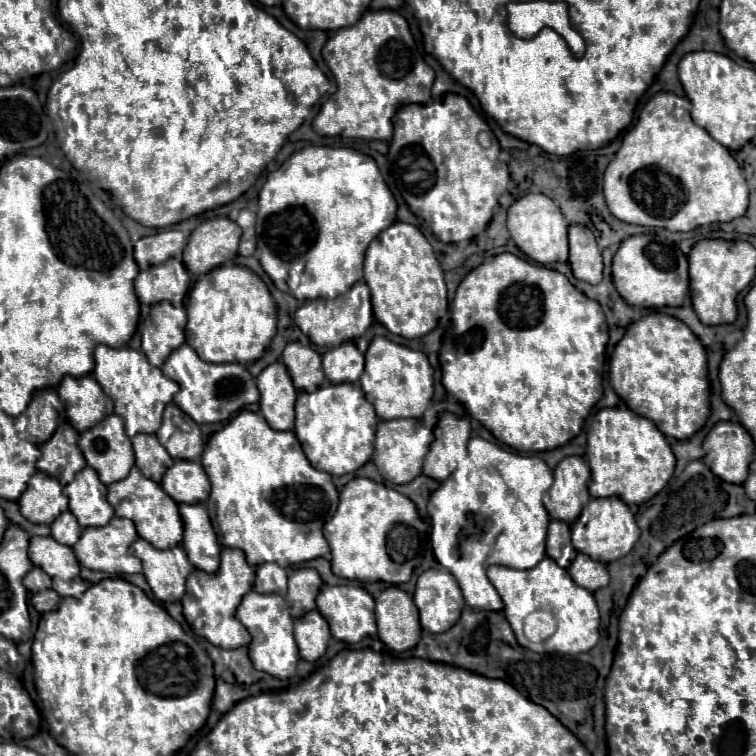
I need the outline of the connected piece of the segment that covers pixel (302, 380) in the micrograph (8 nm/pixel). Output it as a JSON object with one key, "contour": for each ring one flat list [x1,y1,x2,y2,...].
{"contour":[[298,341,288,343,282,353,282,363,288,367,294,387,300,391,316,391,316,387,324,383,320,355,312,347,306,347]]}

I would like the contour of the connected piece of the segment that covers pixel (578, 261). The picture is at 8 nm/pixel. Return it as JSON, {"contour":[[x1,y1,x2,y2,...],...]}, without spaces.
{"contour":[[570,225,570,267,578,281,600,283,602,281,602,253,596,245,594,233,584,225]]}

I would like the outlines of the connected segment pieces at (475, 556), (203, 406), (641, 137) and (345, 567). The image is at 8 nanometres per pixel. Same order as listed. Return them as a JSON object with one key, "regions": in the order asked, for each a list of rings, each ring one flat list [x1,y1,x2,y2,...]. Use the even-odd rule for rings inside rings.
{"regions":[[[472,437,468,441,467,461,458,459,456,469,446,479,440,483,436,491,432,491,428,501,433,553,438,563,456,577,464,593,464,599,472,609,500,611,502,599,496,591,490,591,486,569,488,565,508,565,516,569,530,569,546,557,546,529,550,523,550,515,544,509,542,495,552,485,552,471,548,471,548,465,537,455,521,455,496,443,490,443,482,437]],[[186,343,180,345,162,365,164,375,174,379,180,385,180,391,174,395,174,403,188,413,196,423,218,423,230,419,244,405,256,403,260,393,256,389,256,379,240,363,206,363,202,361,192,347]],[[668,91,656,93,640,111,636,127,624,135,622,147,604,171,604,197,608,209,620,221,664,227,668,231,692,231,698,225,732,221,742,217,748,209,748,185,736,159,724,145,720,145,692,121,690,101]],[[356,477,340,493,340,505,336,515,324,525,324,537,330,543,332,551,332,571,338,577,356,579,362,583,386,581,386,583,404,583,410,579,414,567,420,563,418,549,426,537,426,525,420,519,416,505,402,493,376,483,372,479],[392,549,398,549,400,555,416,555,404,563,392,561]]]}

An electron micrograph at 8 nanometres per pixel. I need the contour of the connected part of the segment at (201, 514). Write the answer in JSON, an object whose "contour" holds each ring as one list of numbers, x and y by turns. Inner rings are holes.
{"contour":[[182,503,180,515,184,521,182,547,190,563,202,571,216,571,220,563,220,545,206,507,202,503]]}

